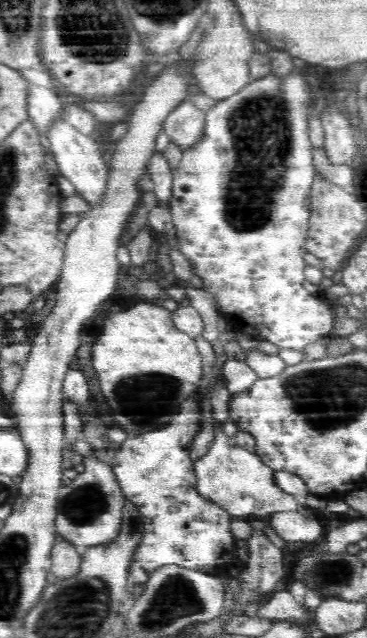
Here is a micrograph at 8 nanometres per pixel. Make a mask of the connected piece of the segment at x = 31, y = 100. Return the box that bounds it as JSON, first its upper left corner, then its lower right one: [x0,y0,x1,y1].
[26,81,63,133]

